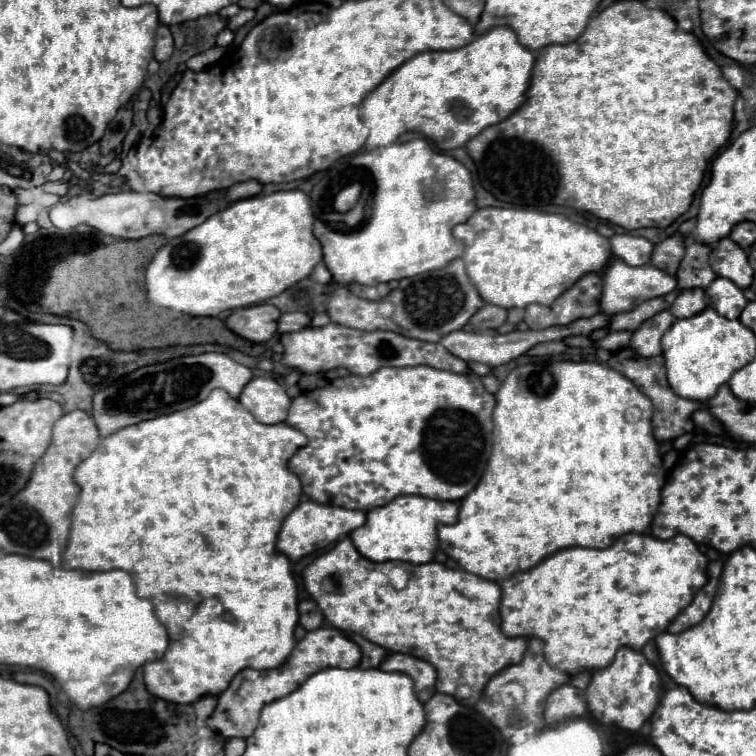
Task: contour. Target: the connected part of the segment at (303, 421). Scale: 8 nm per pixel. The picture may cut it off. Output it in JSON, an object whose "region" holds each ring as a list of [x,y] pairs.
{"region":[[[411,366],[411,368],[379,368],[377,372],[373,372],[369,376],[349,374],[345,378],[331,380],[323,388],[301,392],[297,398],[293,398],[291,408],[289,408],[289,416],[287,416],[285,422],[289,426],[301,430],[309,438],[309,442],[307,442],[307,446],[299,448],[291,456],[289,470],[299,476],[303,492],[313,502],[329,504],[329,506],[341,506],[341,508],[349,508],[349,510],[367,512],[369,508],[377,508],[381,504],[387,504],[389,500],[403,496],[403,494],[417,494],[417,496],[425,496],[425,498],[457,502],[457,500],[465,498],[477,486],[477,482],[483,476],[483,470],[487,466],[487,460],[489,460],[489,454],[491,454],[491,444],[493,444],[493,420],[491,420],[493,404],[495,404],[495,396],[485,390],[481,378],[473,372],[471,374],[469,372],[467,374],[455,374],[455,372],[437,370],[437,368],[431,368],[431,366]]]}

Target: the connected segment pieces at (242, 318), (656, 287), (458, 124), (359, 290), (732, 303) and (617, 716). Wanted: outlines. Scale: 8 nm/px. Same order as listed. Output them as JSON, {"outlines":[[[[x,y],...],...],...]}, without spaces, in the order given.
{"outlines":[[[[259,304],[233,310],[231,316],[225,320],[225,324],[241,338],[247,338],[251,342],[267,342],[277,330],[279,316],[281,312],[275,306]]],[[[615,260],[605,274],[605,290],[603,290],[603,296],[601,296],[601,312],[605,312],[607,316],[627,312],[627,310],[633,310],[635,306],[639,306],[641,302],[665,296],[665,294],[673,292],[675,288],[677,288],[677,276],[671,276],[671,274],[667,274],[665,270],[661,270],[653,264],[633,268],[629,264],[625,264],[623,260]]],[[[505,26],[491,28],[457,50],[413,56],[359,104],[369,128],[367,148],[393,144],[403,132],[421,132],[443,152],[465,146],[483,128],[505,120],[525,102],[533,60],[533,52],[523,48],[515,32]]],[[[349,284],[349,290],[365,300],[383,300],[391,288],[389,284],[377,284],[377,286],[361,286],[361,284]]],[[[715,278],[713,284],[711,284],[705,292],[707,292],[707,296],[711,298],[713,308],[715,308],[721,316],[725,316],[725,318],[729,318],[729,320],[739,318],[741,308],[745,308],[745,304],[747,304],[747,300],[745,300],[741,288],[737,288],[737,286],[735,286],[731,280],[727,280],[727,278]]],[[[619,648],[615,660],[597,672],[593,672],[591,684],[585,690],[585,700],[591,716],[603,726],[617,726],[629,732],[637,732],[655,712],[659,704],[661,680],[657,670],[645,660],[645,656],[633,648]]]]}

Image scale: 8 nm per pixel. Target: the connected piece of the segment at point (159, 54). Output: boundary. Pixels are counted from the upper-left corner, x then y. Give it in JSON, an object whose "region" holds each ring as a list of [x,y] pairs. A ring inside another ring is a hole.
{"region":[[[167,26],[157,28],[157,42],[155,42],[155,60],[165,62],[173,54],[173,36]]]}

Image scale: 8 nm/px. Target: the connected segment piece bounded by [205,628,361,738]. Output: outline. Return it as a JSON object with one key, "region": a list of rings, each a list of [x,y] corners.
{"region":[[[317,628],[305,634],[303,640],[297,642],[297,646],[293,648],[291,656],[287,658],[287,662],[279,668],[273,670],[253,670],[253,668],[245,668],[243,672],[239,672],[229,688],[225,692],[221,692],[217,696],[217,708],[213,710],[213,714],[205,720],[205,726],[215,732],[221,734],[223,738],[249,738],[253,734],[253,730],[257,728],[259,722],[259,714],[261,708],[277,698],[287,696],[289,692],[297,690],[309,676],[313,676],[319,670],[325,668],[355,668],[361,660],[361,650],[355,642],[351,642],[349,638],[345,638],[345,634],[337,628]]]}

